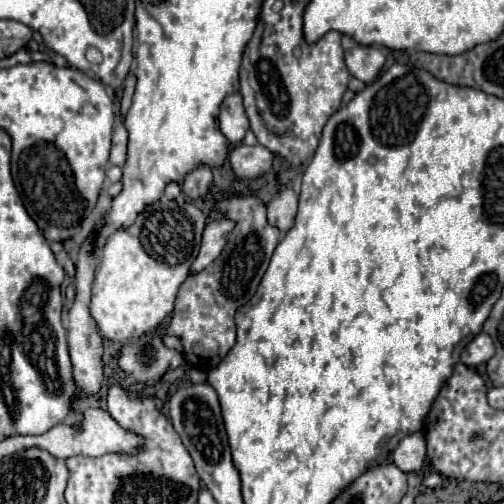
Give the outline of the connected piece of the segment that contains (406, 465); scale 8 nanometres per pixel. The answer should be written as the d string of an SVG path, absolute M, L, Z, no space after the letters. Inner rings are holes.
M412 433L412 435L406 435L398 447L392 451L392 459L394 459L394 465L404 471L404 473L410 473L410 471L418 471L426 459L426 443L424 443L424 433Z

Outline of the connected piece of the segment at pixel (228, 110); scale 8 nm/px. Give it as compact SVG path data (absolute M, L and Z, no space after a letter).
M234 93L220 105L220 131L232 145L240 145L248 131L248 117L244 113L242 95Z

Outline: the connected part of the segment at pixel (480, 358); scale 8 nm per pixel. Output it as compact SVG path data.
M478 333L462 351L462 361L466 365L480 365L494 355L494 343L488 333Z

